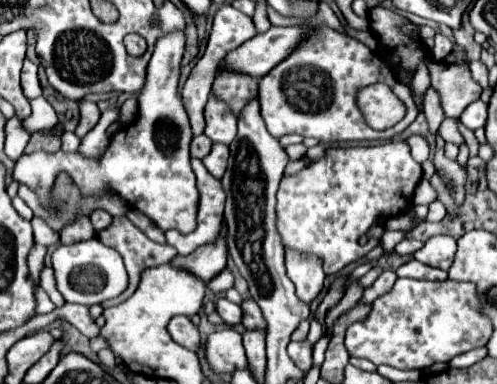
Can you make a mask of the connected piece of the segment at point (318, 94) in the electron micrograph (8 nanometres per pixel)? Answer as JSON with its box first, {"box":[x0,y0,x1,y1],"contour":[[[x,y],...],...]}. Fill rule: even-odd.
{"box":[260,27,418,143],"contour":[[[316,27],[310,31],[312,35],[306,39],[306,43],[302,43],[290,57],[286,57],[286,61],[278,63],[268,75],[260,79],[260,115],[266,123],[266,129],[276,139],[288,133],[298,133],[302,137],[316,137],[326,143],[386,141],[400,135],[416,119],[418,111],[412,95],[408,87],[396,77],[394,67],[388,61],[376,57],[376,53],[372,55],[364,43],[328,27]],[[374,83],[386,83],[406,107],[404,121],[396,123],[392,129],[370,129],[362,117],[362,111],[356,107],[356,93],[362,87]]]}

